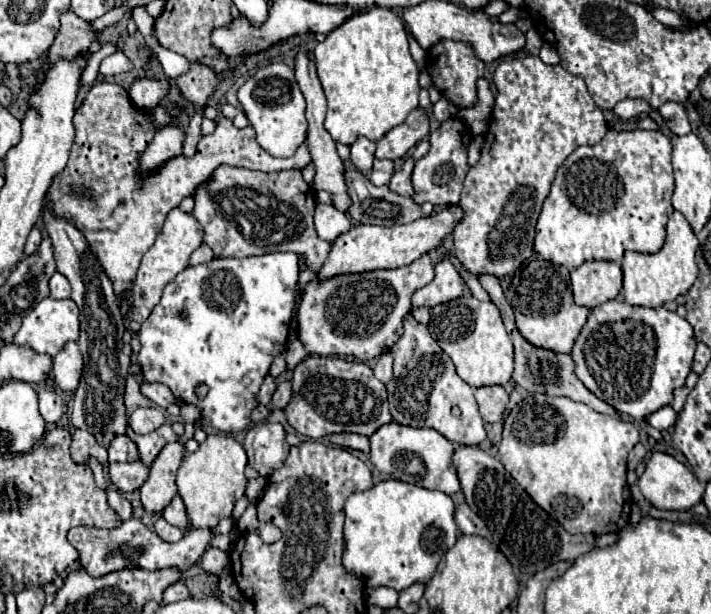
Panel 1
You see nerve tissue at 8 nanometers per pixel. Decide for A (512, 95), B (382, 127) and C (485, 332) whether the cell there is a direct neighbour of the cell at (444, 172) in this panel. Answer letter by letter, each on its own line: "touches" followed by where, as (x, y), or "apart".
A: touches (462, 185)
B: apart
C: apart

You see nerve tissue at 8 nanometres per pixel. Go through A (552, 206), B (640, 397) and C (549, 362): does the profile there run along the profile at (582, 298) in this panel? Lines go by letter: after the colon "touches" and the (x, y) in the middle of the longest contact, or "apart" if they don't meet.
A: touches (595, 259)
B: touches (604, 302)
C: apart

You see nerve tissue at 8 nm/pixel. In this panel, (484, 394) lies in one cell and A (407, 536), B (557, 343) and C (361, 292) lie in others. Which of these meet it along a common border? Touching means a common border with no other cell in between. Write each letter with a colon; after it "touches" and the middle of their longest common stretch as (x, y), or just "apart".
A: apart
B: apart
C: apart

